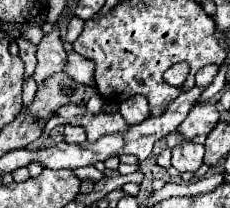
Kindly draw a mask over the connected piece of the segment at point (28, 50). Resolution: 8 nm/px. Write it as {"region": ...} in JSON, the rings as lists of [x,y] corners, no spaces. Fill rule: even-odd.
{"region":[[[24,36],[18,38],[18,46],[20,46],[20,58],[24,60],[24,66],[26,66],[26,74],[24,76],[28,78],[30,74],[34,74],[32,66],[36,66],[36,46]]]}

